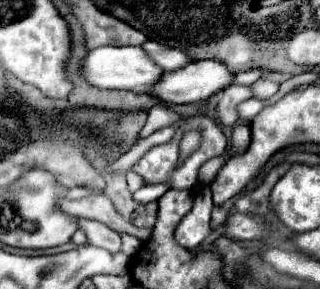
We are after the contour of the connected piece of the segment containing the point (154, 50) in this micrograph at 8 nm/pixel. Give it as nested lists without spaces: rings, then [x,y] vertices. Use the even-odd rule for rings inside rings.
[[[145,41],[143,43],[143,51],[161,67],[161,69],[167,69],[167,71],[175,71],[183,65],[189,63],[187,55],[179,49],[173,49],[173,47],[167,47],[167,45],[161,45],[161,43],[155,43],[155,41]]]

